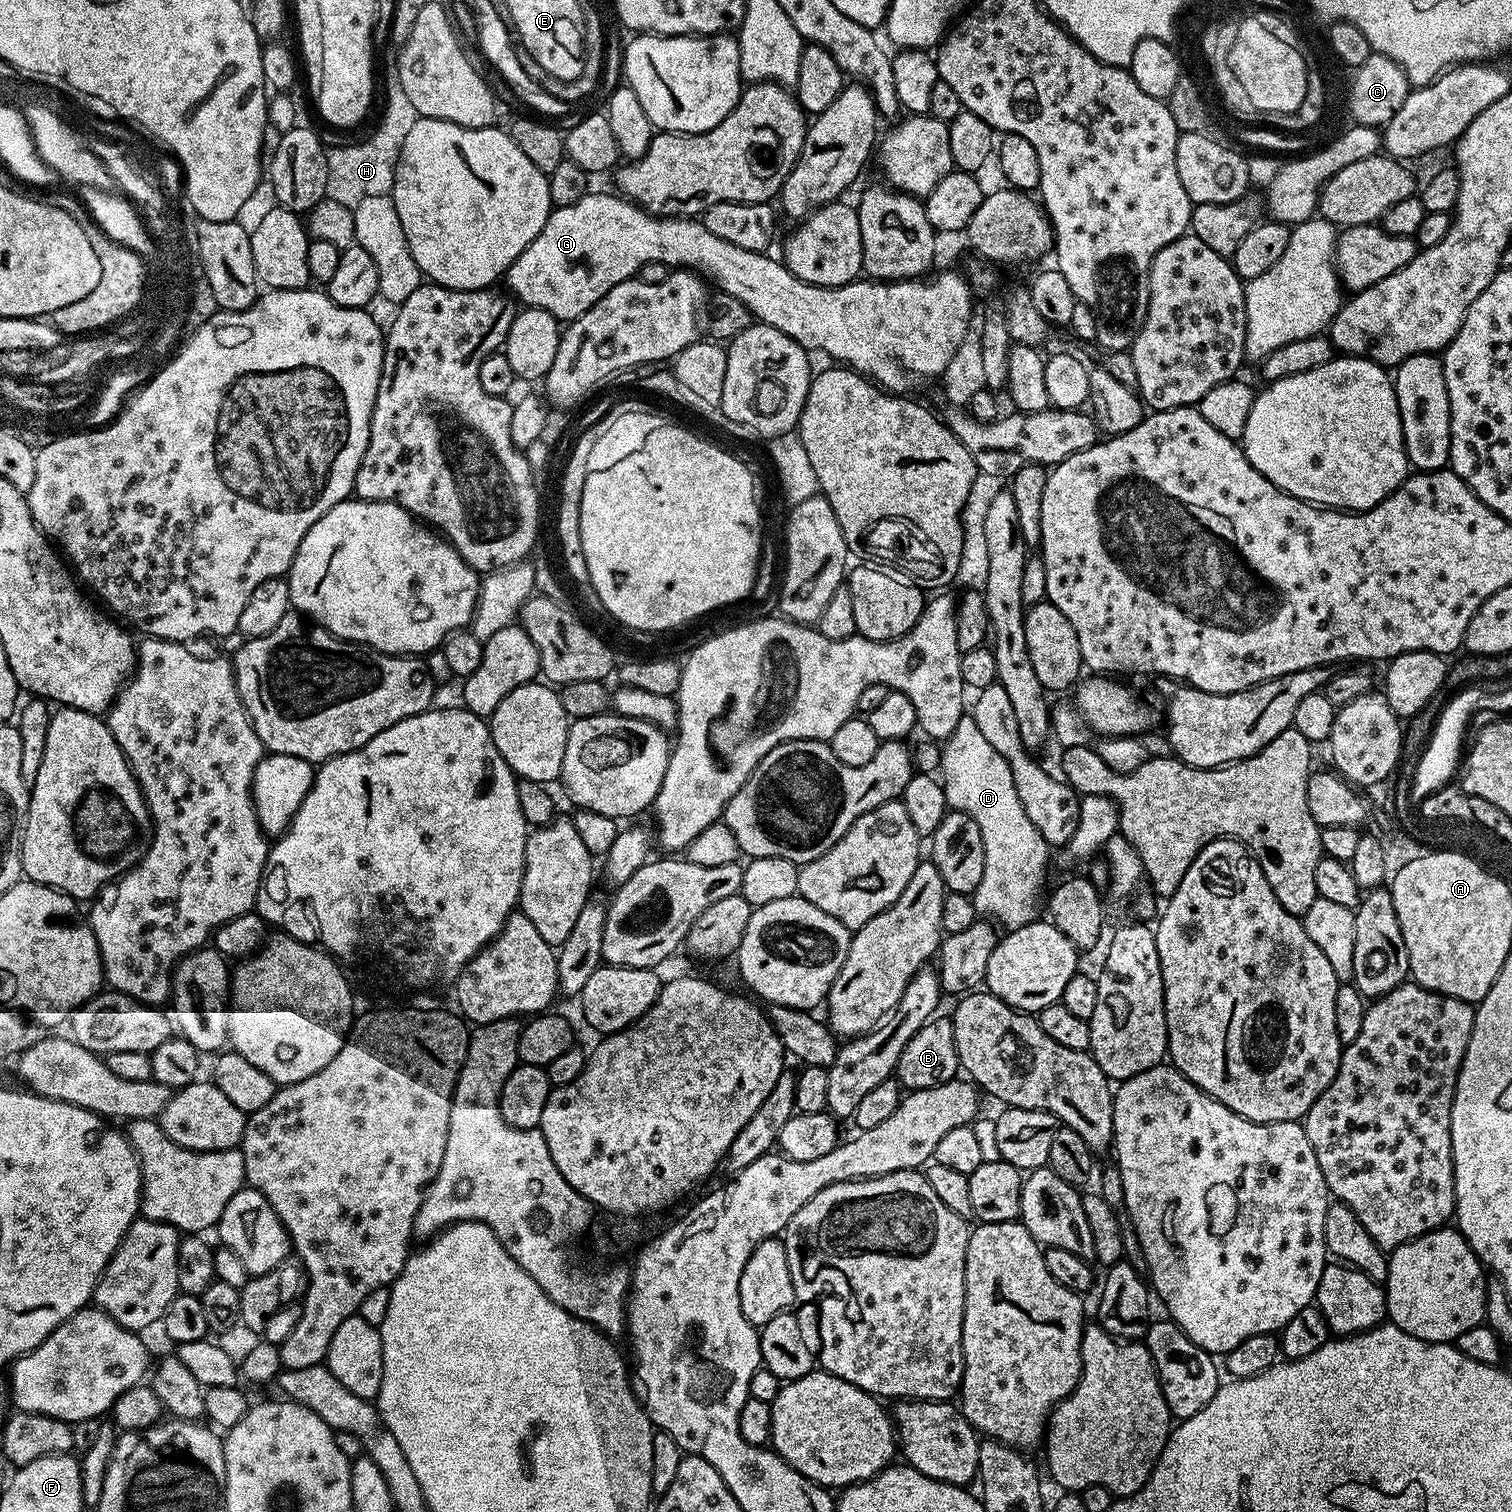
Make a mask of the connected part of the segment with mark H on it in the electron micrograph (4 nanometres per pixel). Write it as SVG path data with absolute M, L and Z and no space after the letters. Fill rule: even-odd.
M390 72L386 78L386 108L374 136L358 144L325 147L327 164L327 199L340 202L354 209L363 199L373 196L391 195L396 177L397 160L402 145L420 117L402 87L400 76Z

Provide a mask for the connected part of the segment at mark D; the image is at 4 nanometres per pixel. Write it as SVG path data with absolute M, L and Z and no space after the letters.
M971 714L958 720L954 734L943 743L940 768L944 771L942 783L949 809L970 814L974 822L978 822L978 830L982 830L982 846L984 847L984 865L982 866L982 882L972 891L972 901L977 913L989 921L995 922L1004 932L1013 932L1022 926L1031 924L1037 919L1036 907L1041 907L1040 891L1044 888L1044 875L1048 872L1048 852L1050 845L1042 834L1038 834L1038 826L1030 822L1026 810L1022 810L1022 798L1018 798L1018 790L1014 786L1014 774L1010 774L1009 763L1002 758L998 750L981 734Z

